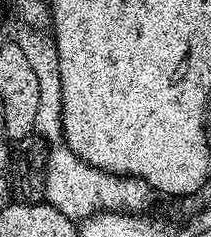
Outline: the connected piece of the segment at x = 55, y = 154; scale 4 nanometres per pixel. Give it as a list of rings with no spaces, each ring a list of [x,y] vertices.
[[[25,29],[19,36],[23,53],[35,77],[39,80],[39,106],[33,126],[36,138],[41,138],[49,146],[43,158],[45,176],[44,202],[49,203],[68,219],[82,221],[102,211],[142,212],[149,203],[151,188],[147,181],[134,175],[111,175],[108,171],[82,163],[78,155],[67,145],[63,133],[63,85],[59,81],[59,53],[57,45],[44,30]]]

